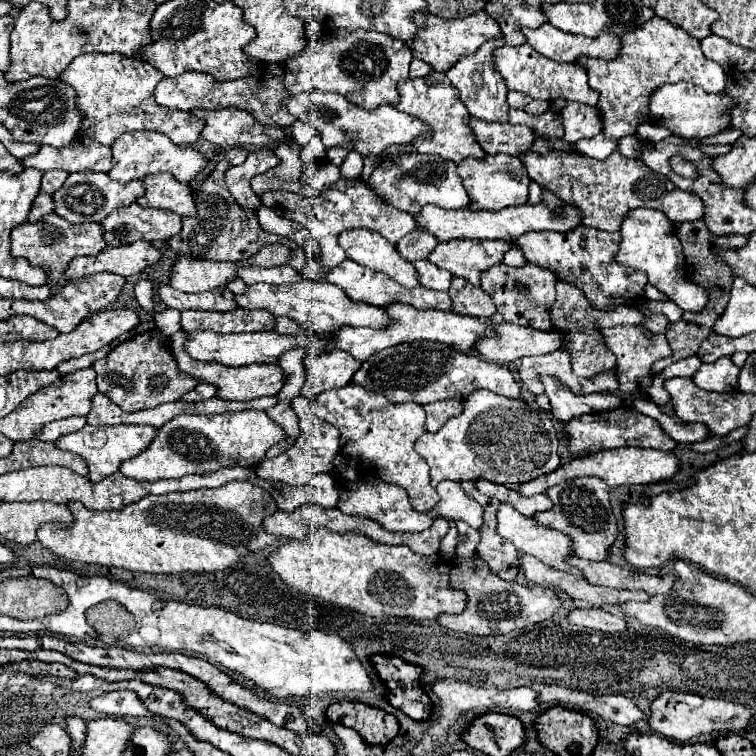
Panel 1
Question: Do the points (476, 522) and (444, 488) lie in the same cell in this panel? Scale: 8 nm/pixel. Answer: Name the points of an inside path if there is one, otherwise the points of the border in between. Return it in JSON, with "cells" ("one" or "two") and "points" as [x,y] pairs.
{"cells":"one","points":[[446,496]]}

